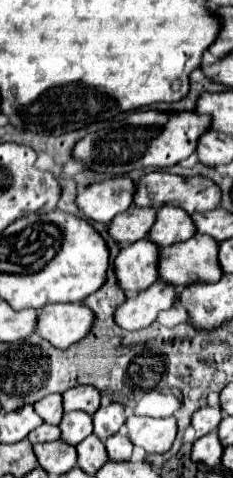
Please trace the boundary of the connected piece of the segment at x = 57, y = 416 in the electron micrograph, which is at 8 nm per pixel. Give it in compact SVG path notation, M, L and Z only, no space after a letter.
M54 393L54 395L48 395L44 399L40 399L38 403L34 403L34 409L38 411L38 415L46 421L46 423L52 423L52 425L58 425L62 415L64 415L64 407L62 407L62 395Z

